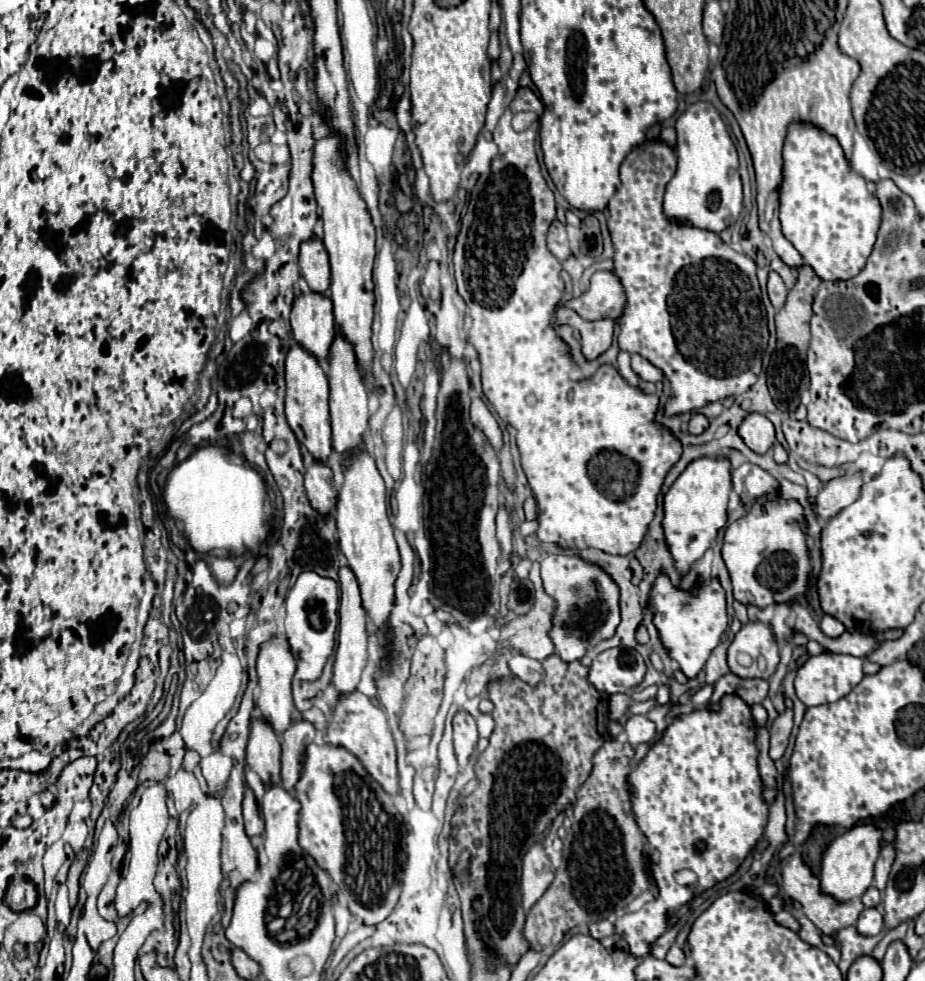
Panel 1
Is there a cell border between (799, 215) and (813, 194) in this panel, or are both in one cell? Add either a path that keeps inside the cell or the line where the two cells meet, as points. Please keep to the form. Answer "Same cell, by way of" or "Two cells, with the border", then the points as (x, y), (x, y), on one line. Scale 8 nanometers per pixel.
Same cell, by way of (806, 208)

